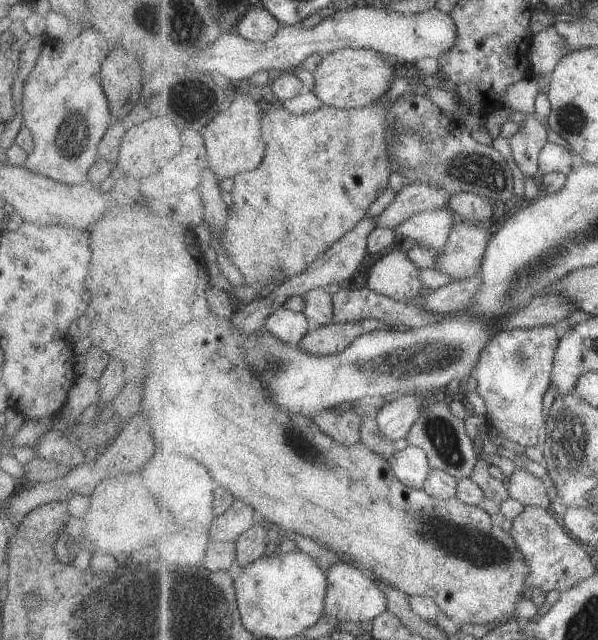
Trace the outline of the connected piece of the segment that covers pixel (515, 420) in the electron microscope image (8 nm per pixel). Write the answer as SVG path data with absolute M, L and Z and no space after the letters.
M553 325L516 328L497 334L479 356L472 373L477 380L476 393L485 400L490 426L507 440L535 448L545 438L543 396L551 384L560 338Z

